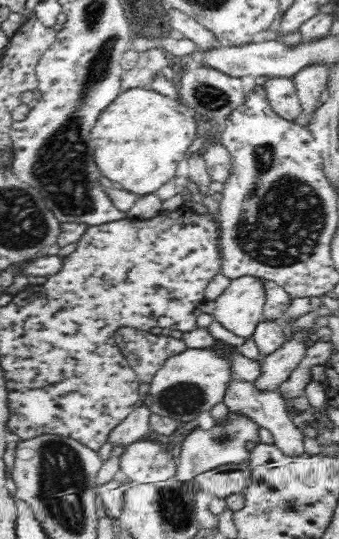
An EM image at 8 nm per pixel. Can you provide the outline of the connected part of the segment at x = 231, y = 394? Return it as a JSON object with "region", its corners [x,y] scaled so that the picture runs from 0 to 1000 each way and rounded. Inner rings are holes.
{"region":[[[684,699],[664,722],[658,746],[676,761],[714,772],[749,779],[767,792],[791,796],[808,813],[808,826],[838,842],[876,846],[900,840],[903,811],[894,809],[891,796],[876,792],[847,768],[841,740],[817,724],[767,724],[743,709]]]}

